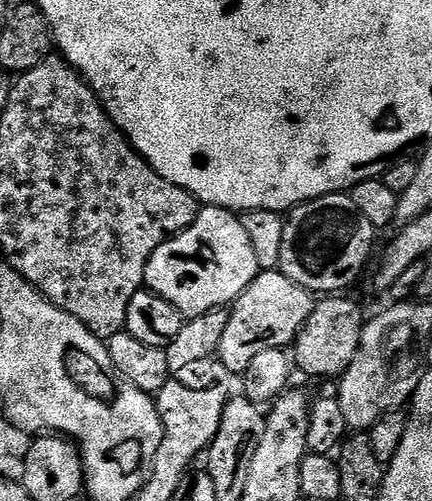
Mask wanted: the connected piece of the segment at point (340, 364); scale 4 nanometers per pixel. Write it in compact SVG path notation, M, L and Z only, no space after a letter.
M327 296L314 303L311 316L293 343L293 362L303 374L311 378L338 379L353 364L365 325L363 310L351 296Z

